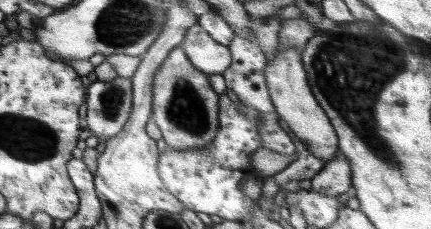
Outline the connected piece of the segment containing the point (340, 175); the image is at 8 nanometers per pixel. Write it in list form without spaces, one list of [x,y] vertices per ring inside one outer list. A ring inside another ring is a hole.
[[[339,149],[333,160],[324,164],[321,171],[310,179],[311,188],[316,192],[325,192],[326,196],[339,196],[352,187],[351,174],[349,160]]]

